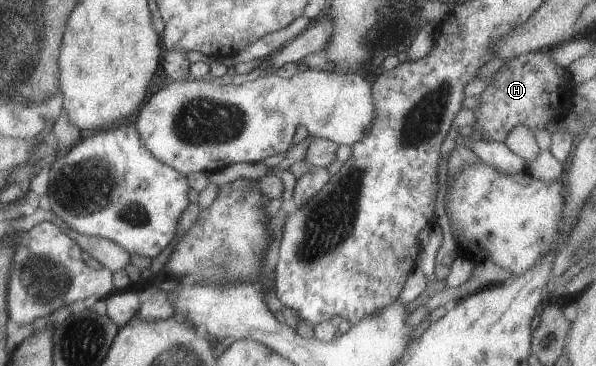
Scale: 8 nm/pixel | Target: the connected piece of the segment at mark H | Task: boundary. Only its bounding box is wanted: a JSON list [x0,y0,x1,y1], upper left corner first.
[473,51,569,143]

